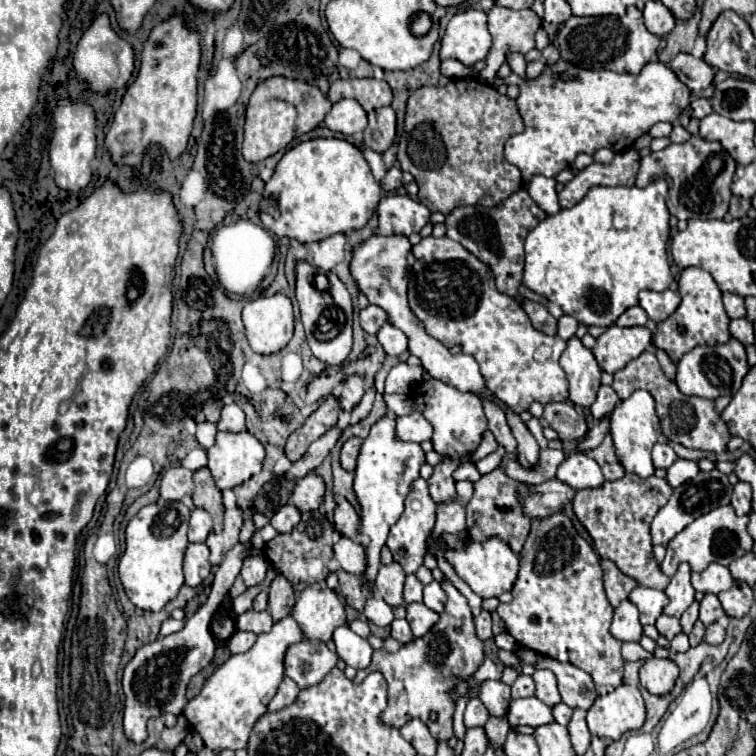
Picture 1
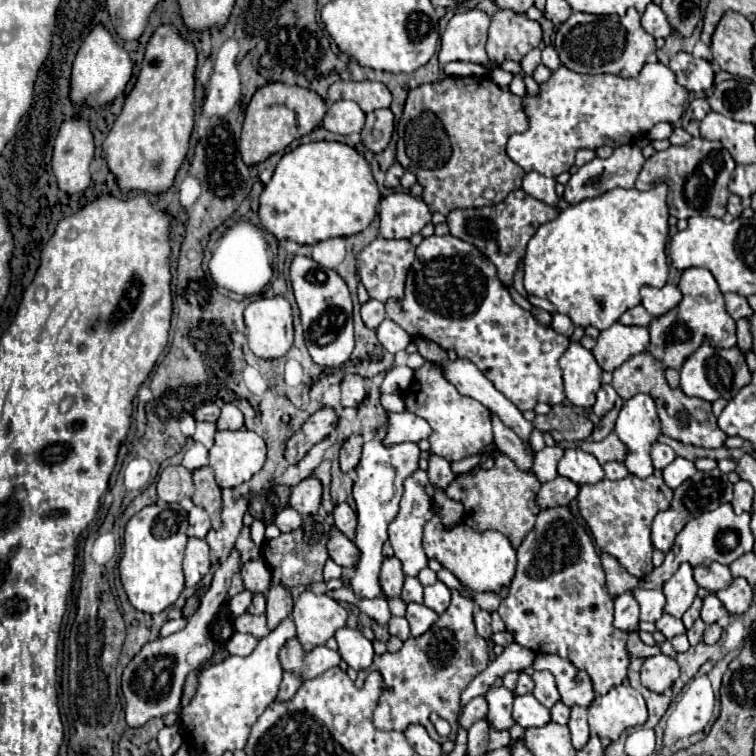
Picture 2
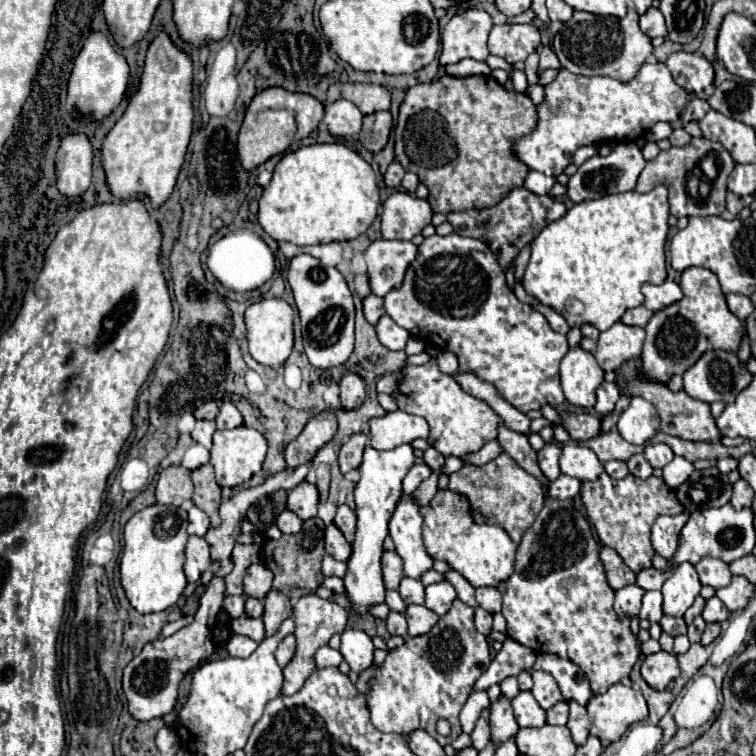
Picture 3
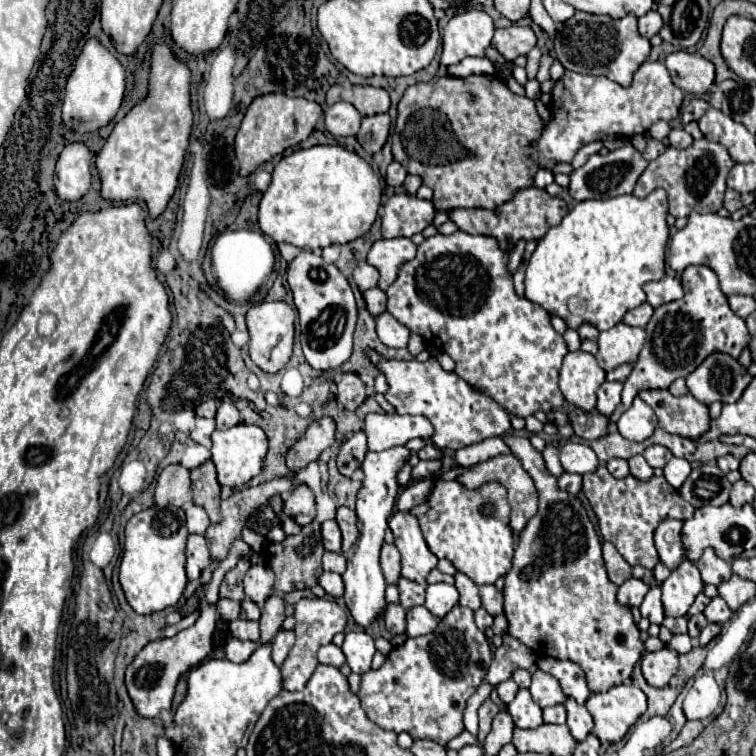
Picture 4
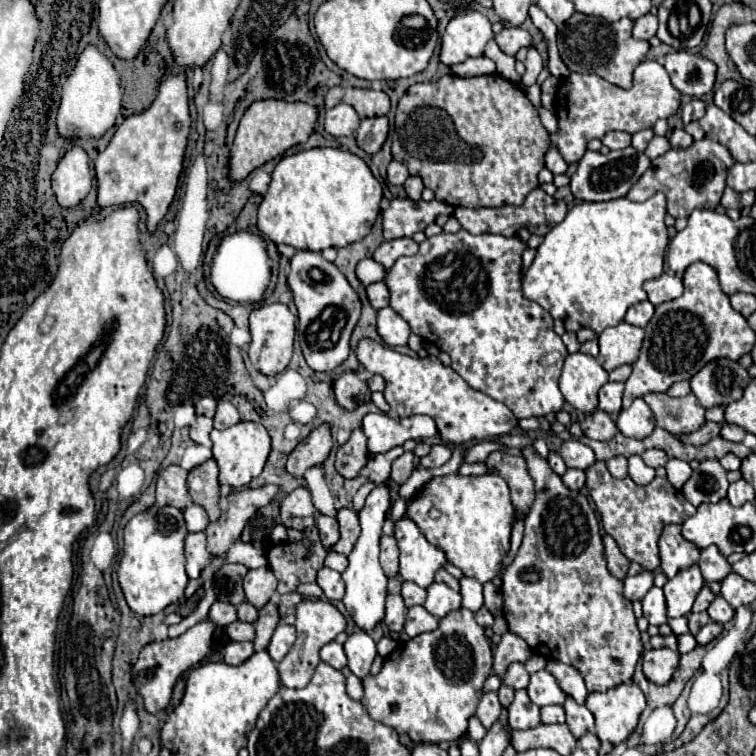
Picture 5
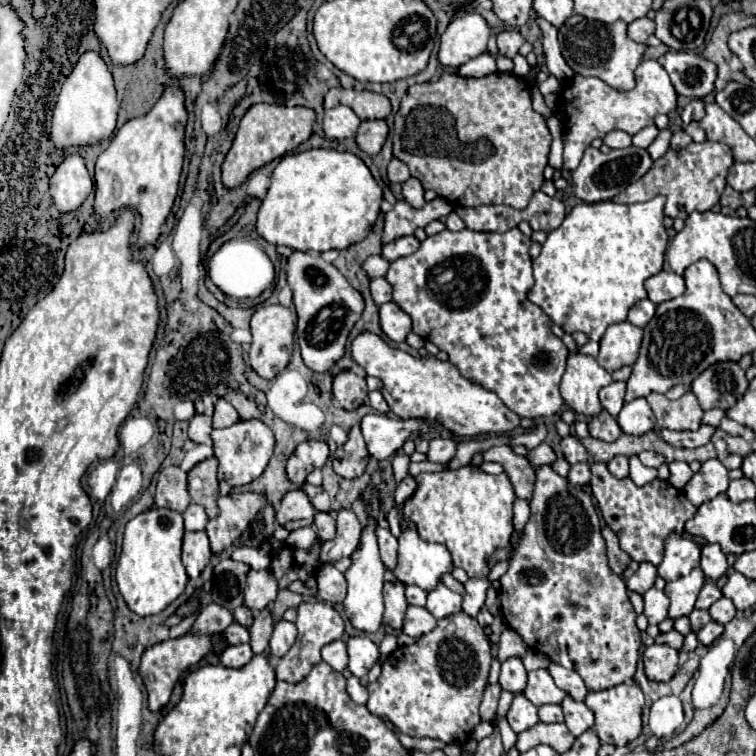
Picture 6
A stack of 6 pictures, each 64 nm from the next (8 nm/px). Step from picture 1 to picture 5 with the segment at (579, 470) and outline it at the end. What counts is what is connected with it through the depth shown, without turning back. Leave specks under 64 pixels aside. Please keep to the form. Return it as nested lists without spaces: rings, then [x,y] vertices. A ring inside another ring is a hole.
[[[566,440],[560,448],[560,456],[564,460],[564,464],[568,468],[580,468],[580,470],[588,470],[596,458],[594,458],[594,452],[590,446],[582,444],[580,440]]]

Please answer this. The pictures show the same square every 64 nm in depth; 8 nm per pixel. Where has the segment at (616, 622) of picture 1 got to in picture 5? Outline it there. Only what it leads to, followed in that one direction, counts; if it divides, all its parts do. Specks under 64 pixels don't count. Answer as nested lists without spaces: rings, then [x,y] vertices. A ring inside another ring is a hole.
[[[644,570],[640,572],[638,576],[630,576],[624,580],[624,590],[622,590],[622,596],[630,602],[634,600],[642,600],[644,594],[654,586],[654,574]]]

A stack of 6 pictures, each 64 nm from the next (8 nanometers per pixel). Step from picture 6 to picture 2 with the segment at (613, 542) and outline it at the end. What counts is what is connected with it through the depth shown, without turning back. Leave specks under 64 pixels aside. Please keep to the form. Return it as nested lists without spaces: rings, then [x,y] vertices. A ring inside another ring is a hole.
[[[602,554],[602,568],[606,572],[606,588],[610,592],[612,598],[634,590],[636,586],[640,586],[640,580],[632,574],[628,574],[616,558],[612,558],[610,554]]]

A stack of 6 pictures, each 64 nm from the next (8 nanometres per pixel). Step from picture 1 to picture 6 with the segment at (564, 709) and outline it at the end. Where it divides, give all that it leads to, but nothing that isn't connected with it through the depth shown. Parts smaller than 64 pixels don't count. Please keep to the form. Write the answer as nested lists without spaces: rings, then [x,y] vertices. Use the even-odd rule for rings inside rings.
[[[558,704],[540,706],[540,708],[538,708],[538,714],[540,714],[540,720],[542,720],[542,722],[564,722],[562,706],[558,706]]]

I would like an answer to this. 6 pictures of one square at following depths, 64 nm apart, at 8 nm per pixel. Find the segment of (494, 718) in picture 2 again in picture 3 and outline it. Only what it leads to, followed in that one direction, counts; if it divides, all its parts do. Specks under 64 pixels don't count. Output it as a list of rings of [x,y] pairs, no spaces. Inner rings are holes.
[[[500,696],[496,702],[490,704],[490,728],[492,728],[492,740],[498,744],[506,742],[518,732],[520,726],[516,724],[510,700],[506,696]]]

